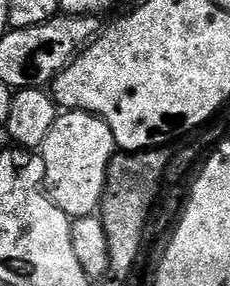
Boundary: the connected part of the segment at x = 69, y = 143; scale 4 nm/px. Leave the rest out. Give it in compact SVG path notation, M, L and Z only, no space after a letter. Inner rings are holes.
M59 112L40 152L44 163L44 188L53 205L60 207L71 219L95 216L102 204L108 163L116 152L108 123L91 113Z

